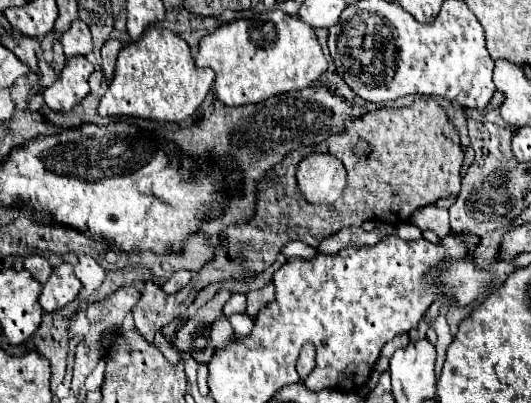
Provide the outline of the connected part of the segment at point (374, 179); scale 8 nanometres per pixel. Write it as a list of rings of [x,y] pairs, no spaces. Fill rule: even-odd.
[[[432,98],[418,100],[406,108],[380,108],[364,118],[352,120],[346,134],[330,136],[326,142],[318,144],[318,152],[340,158],[346,168],[346,188],[336,204],[322,206],[306,202],[294,178],[300,160],[284,160],[276,166],[276,178],[260,184],[258,214],[252,220],[242,220],[228,228],[224,242],[216,248],[216,258],[202,268],[202,276],[194,274],[190,284],[172,296],[166,296],[154,282],[146,282],[144,294],[132,310],[134,328],[142,338],[152,342],[158,330],[186,312],[202,288],[228,278],[254,278],[264,272],[274,264],[276,254],[290,240],[300,240],[318,248],[326,236],[344,226],[362,226],[366,220],[402,224],[410,220],[418,208],[460,192],[464,150],[452,120]],[[358,138],[360,142],[372,142],[372,158],[358,160],[352,144],[358,142]]]

